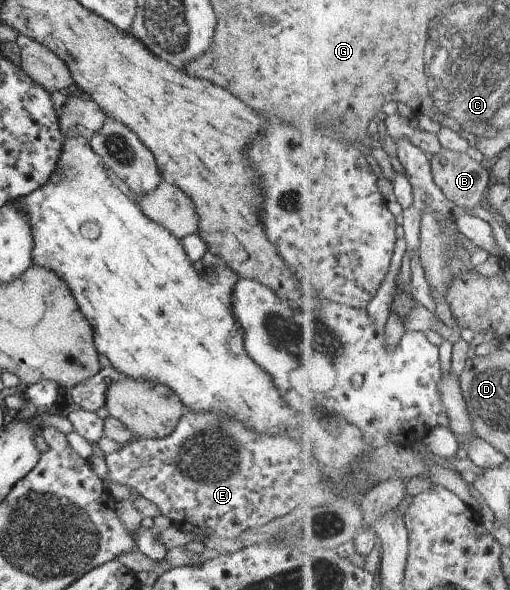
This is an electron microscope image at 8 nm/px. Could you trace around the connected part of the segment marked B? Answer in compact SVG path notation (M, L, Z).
M442 149L429 161L433 181L443 190L447 201L459 208L470 210L479 207L494 182L489 171L466 152Z

